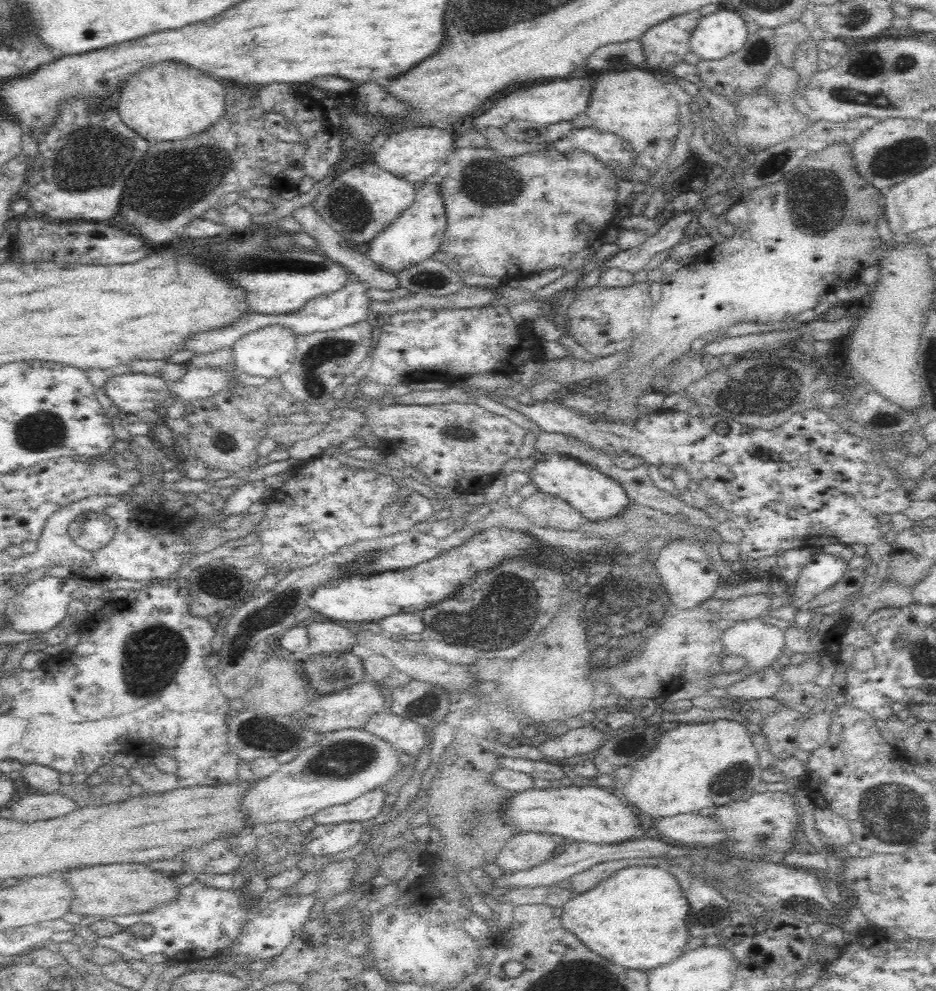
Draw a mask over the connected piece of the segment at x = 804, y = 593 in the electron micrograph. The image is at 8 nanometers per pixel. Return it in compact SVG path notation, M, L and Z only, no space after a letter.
M822 547L817 548L817 551L813 551L810 562L798 575L792 599L784 598L783 602L792 608L800 608L817 594L836 584L854 564L856 563L848 563L838 555L824 551Z

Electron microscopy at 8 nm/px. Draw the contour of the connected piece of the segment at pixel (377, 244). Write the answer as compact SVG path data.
M436 174L430 180L420 181L415 184L415 200L399 218L380 232L370 243L365 256L374 262L381 270L398 274L424 260L437 256L437 251L442 244L447 228L447 216L444 200L440 187L436 182L442 176Z

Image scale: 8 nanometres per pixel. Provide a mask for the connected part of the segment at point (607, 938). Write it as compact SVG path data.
M634 864L626 868L620 868L614 872L608 880L598 884L596 888L584 892L584 894L572 894L572 897L561 905L562 914L559 917L566 931L576 934L582 944L590 950L594 950L598 956L604 956L606 960L634 970L650 970L664 966L678 958L684 952L688 932L686 932L686 914L688 914L688 900L684 898L684 892L678 886L678 880L666 872L663 866L653 864Z

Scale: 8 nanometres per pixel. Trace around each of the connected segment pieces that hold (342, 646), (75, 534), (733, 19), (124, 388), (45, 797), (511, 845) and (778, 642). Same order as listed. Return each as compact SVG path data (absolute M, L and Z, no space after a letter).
M312 622L308 624L309 654L321 655L322 653L345 653L352 650L355 640L352 634L332 622Z
M104 516L78 518L69 524L69 535L80 548L89 551L100 550L113 538L117 525Z
M719 8L714 13L700 17L690 36L690 50L701 60L718 60L740 50L748 34L740 15Z
M118 372L107 380L105 394L112 400L113 410L126 413L154 411L158 402L168 399L169 382L157 375Z
M58 792L50 794L25 794L18 802L10 806L12 818L22 822L36 822L36 820L48 820L56 816L64 816L72 810L76 810L76 802L61 795Z
M536 832L516 833L498 852L494 863L504 872L532 868L548 860L560 848L564 837Z
M764 619L738 620L731 623L724 623L721 636L717 641L722 649L728 654L744 657L750 664L752 673L764 668L764 666L776 666L778 656L785 647L784 642L784 622L765 621Z

